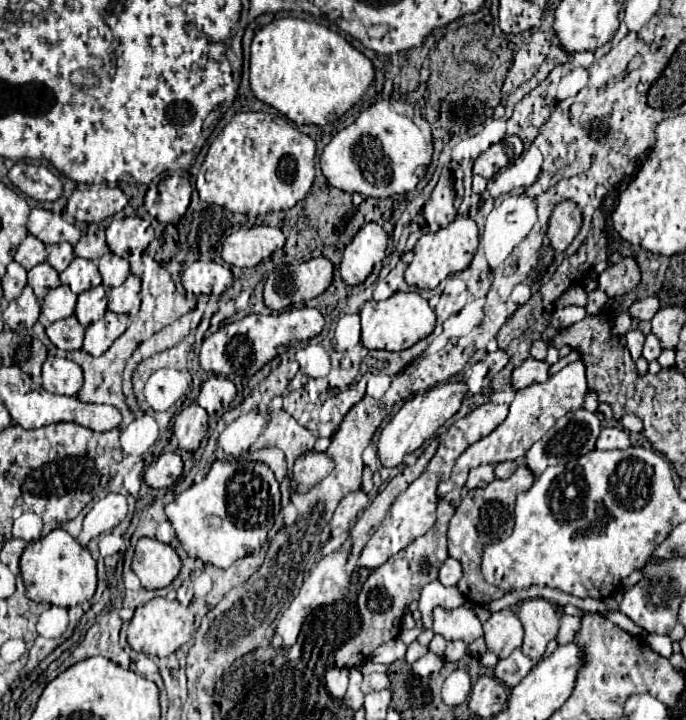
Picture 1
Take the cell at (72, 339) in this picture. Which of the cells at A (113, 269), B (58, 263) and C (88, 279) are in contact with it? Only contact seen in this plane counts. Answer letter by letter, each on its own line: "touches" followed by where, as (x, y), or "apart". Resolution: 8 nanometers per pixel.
A: apart
B: apart
C: apart

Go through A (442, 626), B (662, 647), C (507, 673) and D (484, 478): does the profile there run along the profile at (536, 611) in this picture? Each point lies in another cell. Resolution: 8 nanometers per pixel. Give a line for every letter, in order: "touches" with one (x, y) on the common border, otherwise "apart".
A: apart
B: apart
C: touches (527, 656)
D: apart

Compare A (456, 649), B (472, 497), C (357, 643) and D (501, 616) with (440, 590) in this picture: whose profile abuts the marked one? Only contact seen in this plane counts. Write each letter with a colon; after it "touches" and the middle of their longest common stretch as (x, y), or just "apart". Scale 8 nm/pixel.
A: apart
B: touches (461, 592)
C: touches (424, 585)
D: apart

